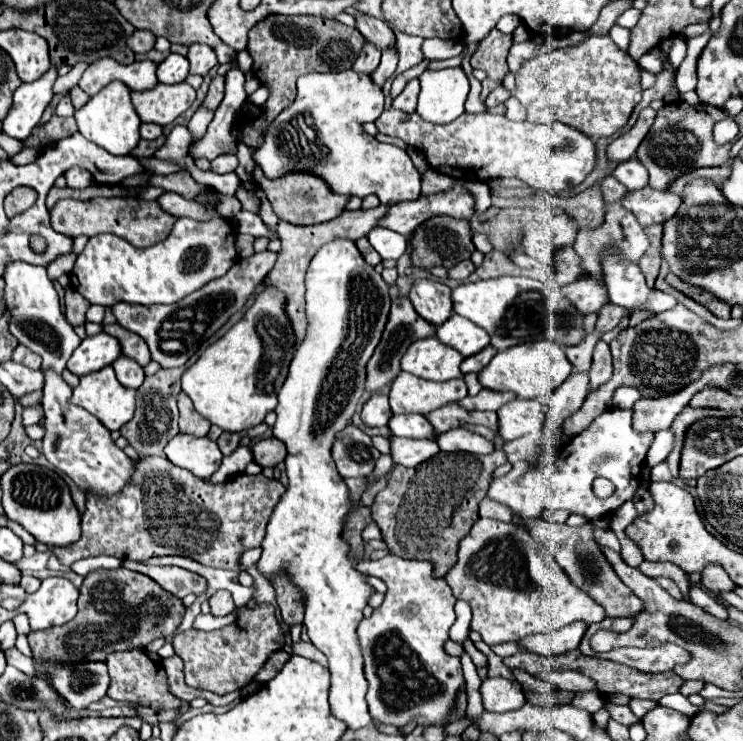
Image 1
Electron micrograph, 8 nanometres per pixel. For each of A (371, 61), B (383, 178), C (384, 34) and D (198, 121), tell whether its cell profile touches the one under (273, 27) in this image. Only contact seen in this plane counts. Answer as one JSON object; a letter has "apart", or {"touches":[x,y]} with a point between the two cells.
{"A":{"touches":[359,54]},"B":{"touches":[295,99]},"C":{"touches":[360,33]},"D":"apart"}

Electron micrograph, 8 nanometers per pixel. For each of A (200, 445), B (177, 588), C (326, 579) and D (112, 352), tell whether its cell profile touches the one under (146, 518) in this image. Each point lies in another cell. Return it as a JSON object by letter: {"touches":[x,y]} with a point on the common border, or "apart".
{"A":{"touches":[185,468]},"B":{"touches":[133,560]},"C":{"touches":[269,515]},"D":"apart"}

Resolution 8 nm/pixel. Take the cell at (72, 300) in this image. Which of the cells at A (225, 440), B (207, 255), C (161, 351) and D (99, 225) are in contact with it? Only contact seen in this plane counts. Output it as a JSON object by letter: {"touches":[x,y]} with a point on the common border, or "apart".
{"A":"apart","B":{"touches":[81,294]},"C":"apart","D":"apart"}

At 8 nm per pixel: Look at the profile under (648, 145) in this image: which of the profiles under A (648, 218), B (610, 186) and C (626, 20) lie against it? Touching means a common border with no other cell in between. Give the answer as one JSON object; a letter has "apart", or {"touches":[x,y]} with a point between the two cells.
{"A":{"touches":[657,188]},"B":"apart","C":"apart"}

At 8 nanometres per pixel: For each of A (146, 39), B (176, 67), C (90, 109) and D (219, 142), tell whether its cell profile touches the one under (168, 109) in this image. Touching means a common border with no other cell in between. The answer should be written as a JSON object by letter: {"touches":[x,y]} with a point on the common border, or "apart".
{"A":"apart","B":{"touches":[171,83]},"C":{"touches":[135,107]},"D":"apart"}

